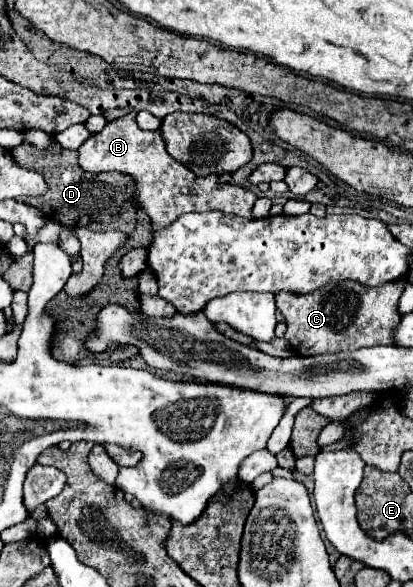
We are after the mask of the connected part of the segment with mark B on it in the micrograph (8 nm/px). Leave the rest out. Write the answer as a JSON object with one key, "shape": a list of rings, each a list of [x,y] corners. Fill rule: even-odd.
{"shape":[[[135,111],[111,121],[103,131],[91,135],[79,149],[79,167],[83,171],[119,171],[135,181],[135,203],[149,215],[153,231],[159,231],[173,223],[183,213],[191,211],[221,211],[239,217],[251,217],[257,197],[231,183],[223,183],[219,177],[197,177],[191,169],[175,161],[165,151],[161,131],[143,131],[135,123]]]}

